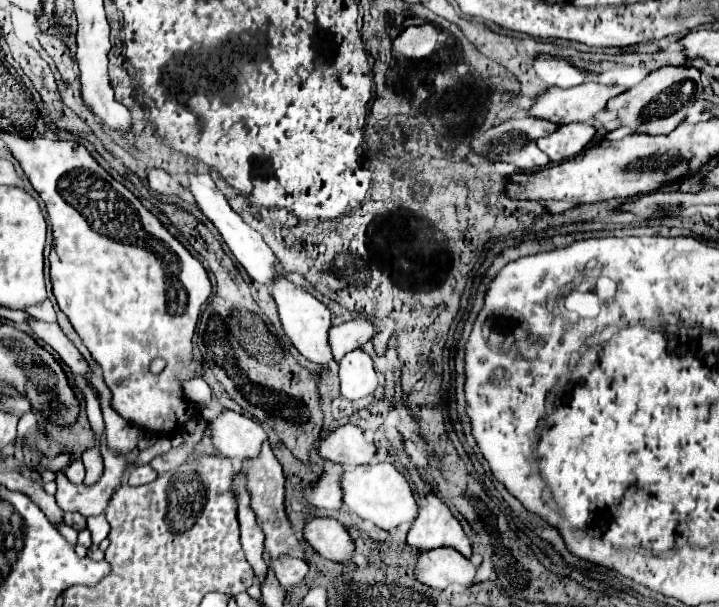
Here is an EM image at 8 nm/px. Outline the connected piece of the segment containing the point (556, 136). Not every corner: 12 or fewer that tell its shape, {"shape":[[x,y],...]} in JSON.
{"shape":[[588,122],[564,124],[536,146],[558,162],[586,150],[596,130]]}

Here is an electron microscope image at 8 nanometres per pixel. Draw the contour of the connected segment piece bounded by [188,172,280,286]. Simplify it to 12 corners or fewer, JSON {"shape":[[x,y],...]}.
{"shape":[[190,172],[188,190],[236,262],[268,286],[278,258],[230,208],[210,174]]}

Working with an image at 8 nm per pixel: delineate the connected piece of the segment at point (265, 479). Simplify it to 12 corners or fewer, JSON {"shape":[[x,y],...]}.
{"shape":[[264,442],[244,460],[268,554],[304,558],[284,512],[280,462]]}

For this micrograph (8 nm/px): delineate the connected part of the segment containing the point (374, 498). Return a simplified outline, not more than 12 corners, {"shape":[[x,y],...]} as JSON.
{"shape":[[388,462],[346,468],[344,504],[390,530],[418,514]]}

